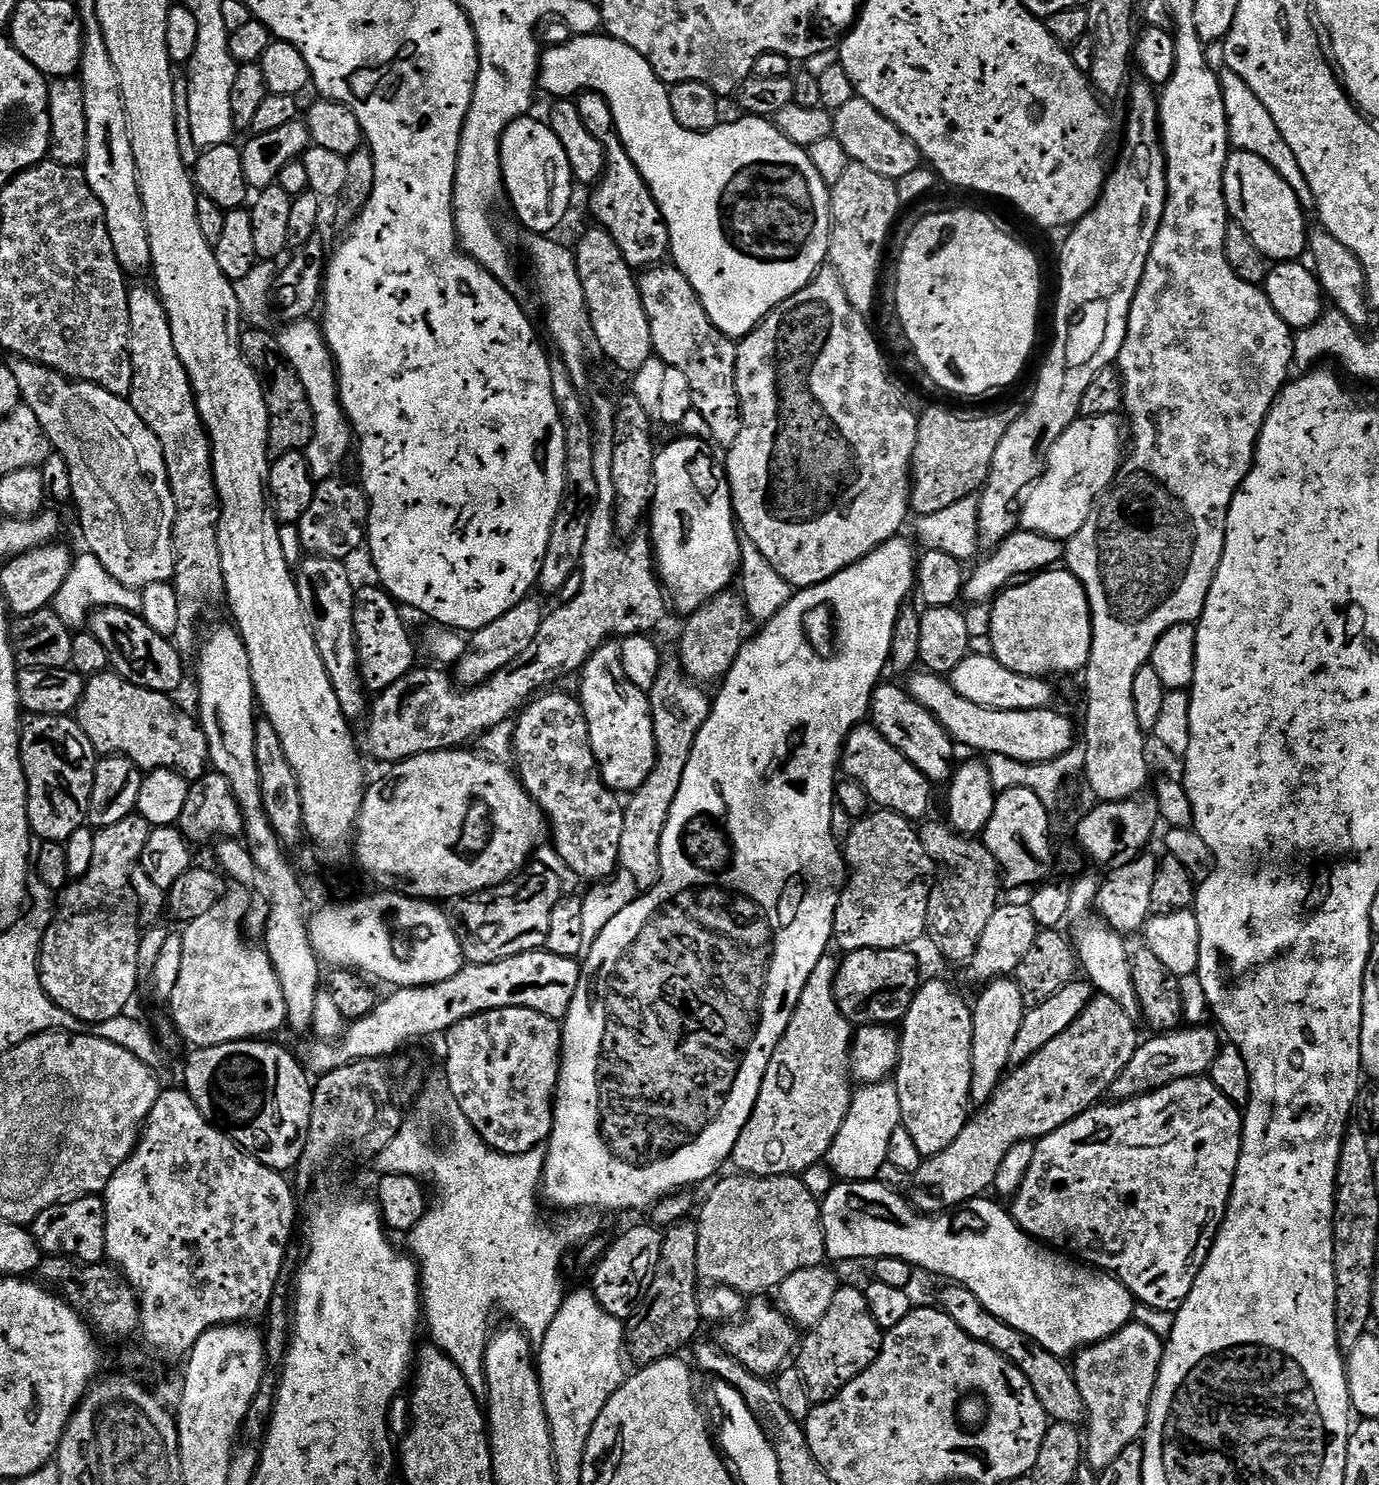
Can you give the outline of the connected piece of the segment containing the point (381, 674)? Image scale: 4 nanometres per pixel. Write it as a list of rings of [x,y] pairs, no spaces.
[[[375,587],[355,589],[350,632],[356,635],[359,683],[365,689],[368,687],[372,694],[379,694],[413,671],[414,664],[408,649],[408,628],[400,617],[401,609],[381,587]]]

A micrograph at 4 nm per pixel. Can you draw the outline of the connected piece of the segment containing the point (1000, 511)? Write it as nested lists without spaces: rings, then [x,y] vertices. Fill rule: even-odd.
[[[1109,175],[1096,207],[1067,233],[1069,236],[1060,248],[1060,265],[1056,268],[1056,280],[1060,283],[1056,288],[1056,329],[1052,332],[1052,345],[1048,348],[1048,357],[1045,358],[1044,365],[1040,368],[1040,377],[1036,380],[1036,393],[1033,394],[1032,401],[1025,406],[1024,412],[1022,408],[1016,421],[1008,425],[998,450],[994,450],[992,469],[978,496],[978,526],[980,539],[985,545],[1001,544],[1007,536],[1012,535],[1014,505],[1018,497],[1040,475],[1052,443],[1081,415],[1082,401],[1089,389],[1097,383],[1096,375],[1107,364],[1117,363],[1128,333],[1128,311],[1132,308],[1132,299],[1136,297],[1146,258],[1156,237],[1157,221],[1148,220],[1148,215],[1152,212],[1151,191],[1153,192],[1153,189],[1147,177],[1143,175],[1136,175],[1127,181],[1115,181],[1114,177]]]

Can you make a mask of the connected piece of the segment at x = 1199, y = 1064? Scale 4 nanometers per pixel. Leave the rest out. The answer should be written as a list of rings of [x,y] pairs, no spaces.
[[[1180,1026],[1175,1031],[1153,1035],[1153,1040],[1148,1040],[1145,1044],[1143,1041],[1137,1047],[1134,1058],[1126,1062],[1126,1070],[1122,1070],[1118,1078],[1114,1078],[1110,1089],[1111,1099],[1116,1102],[1132,1100],[1135,1096],[1142,1096],[1175,1080],[1211,1073],[1210,1070],[1214,1068],[1222,1051],[1222,1045],[1220,1045],[1221,1037],[1219,1035],[1216,1037],[1206,1027]]]

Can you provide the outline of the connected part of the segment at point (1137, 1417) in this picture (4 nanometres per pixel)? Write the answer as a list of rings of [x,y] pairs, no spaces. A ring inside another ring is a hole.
[[[1139,1322],[1128,1324],[1110,1339],[1101,1340],[1077,1353],[1072,1375],[1085,1410],[1086,1464],[1112,1464],[1128,1444],[1135,1443],[1143,1435],[1163,1356],[1164,1342],[1161,1335]]]

